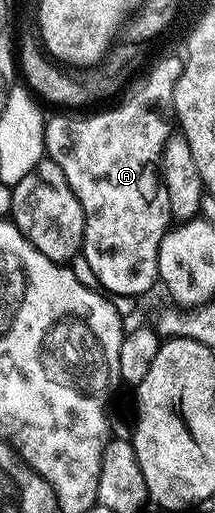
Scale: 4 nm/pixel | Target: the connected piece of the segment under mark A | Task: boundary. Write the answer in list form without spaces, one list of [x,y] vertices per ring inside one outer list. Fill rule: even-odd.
[[[168,55],[169,57],[161,57],[153,66],[146,68],[128,86],[127,92],[120,98],[114,109],[105,109],[102,113],[93,113],[90,117],[77,118],[77,115],[69,115],[73,117],[49,117],[45,123],[45,152],[48,160],[53,161],[63,171],[63,175],[67,175],[67,183],[71,187],[71,191],[75,191],[75,199],[79,199],[79,203],[83,207],[83,215],[85,216],[85,243],[83,246],[83,258],[89,264],[89,269],[93,272],[93,277],[98,281],[96,284],[100,286],[106,294],[114,293],[115,295],[129,296],[134,299],[140,298],[140,293],[145,293],[154,284],[158,284],[157,260],[159,259],[159,243],[163,239],[163,235],[167,232],[167,225],[157,221],[161,219],[147,219],[147,183],[149,183],[149,173],[151,171],[159,171],[161,164],[161,152],[169,134],[171,132],[171,118],[174,116],[173,96],[175,95],[175,83],[179,79],[179,75],[185,66],[184,60],[177,55]]]

